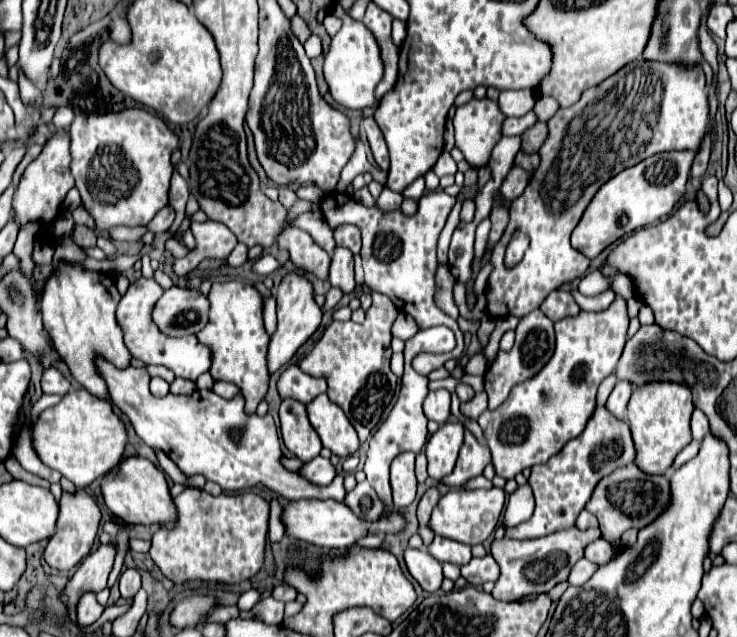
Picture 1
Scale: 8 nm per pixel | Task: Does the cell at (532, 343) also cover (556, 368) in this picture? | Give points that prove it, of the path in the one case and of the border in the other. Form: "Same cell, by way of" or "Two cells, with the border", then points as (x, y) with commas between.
Two cells, with the border (508, 397), (514, 386), (537, 376), (537, 373), (541, 371), (553, 356), (556, 345), (554, 322)

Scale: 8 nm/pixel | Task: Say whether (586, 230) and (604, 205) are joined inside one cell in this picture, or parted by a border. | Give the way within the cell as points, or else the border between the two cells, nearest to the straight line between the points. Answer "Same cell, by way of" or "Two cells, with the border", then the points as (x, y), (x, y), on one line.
Same cell, by way of (595, 218)

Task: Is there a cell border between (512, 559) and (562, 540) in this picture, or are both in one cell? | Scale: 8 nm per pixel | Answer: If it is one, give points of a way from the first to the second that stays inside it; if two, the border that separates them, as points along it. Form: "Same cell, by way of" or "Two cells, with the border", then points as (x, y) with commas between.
Same cell, by way of (528, 549)

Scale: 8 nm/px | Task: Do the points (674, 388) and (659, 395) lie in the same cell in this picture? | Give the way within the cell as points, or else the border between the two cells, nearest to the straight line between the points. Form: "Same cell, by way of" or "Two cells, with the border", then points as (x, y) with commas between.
Same cell, by way of (667, 393)

